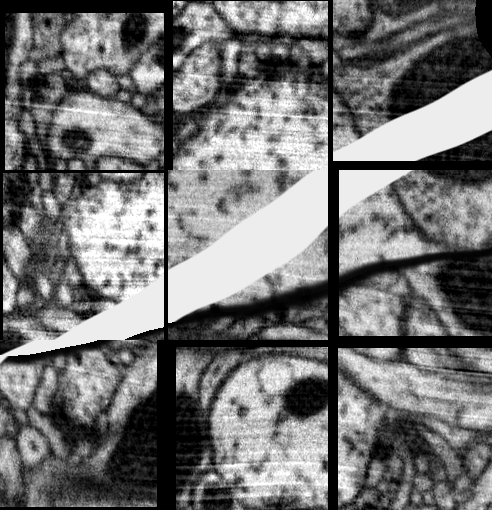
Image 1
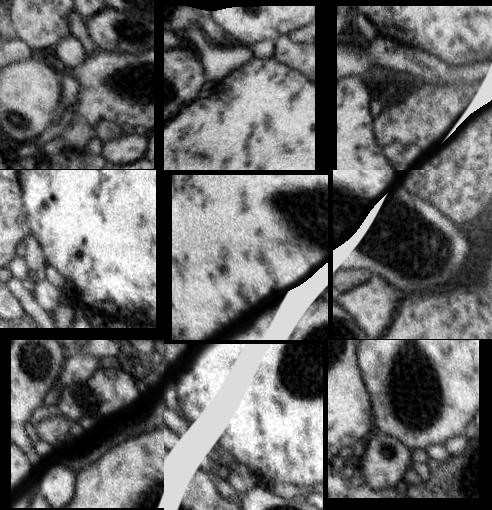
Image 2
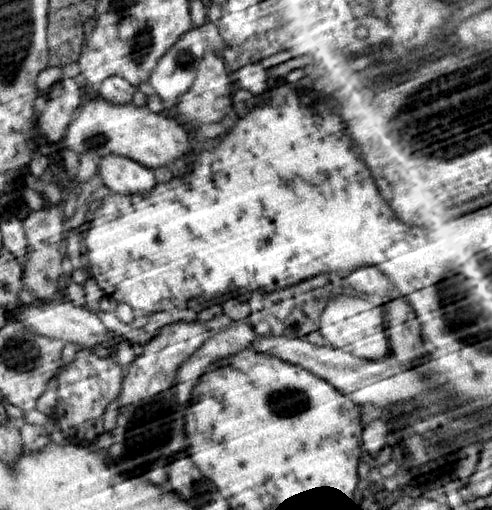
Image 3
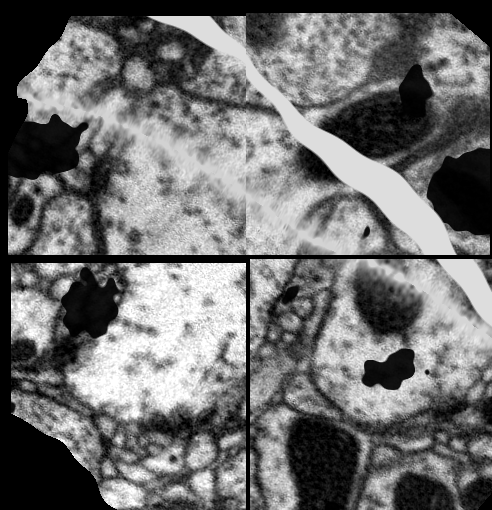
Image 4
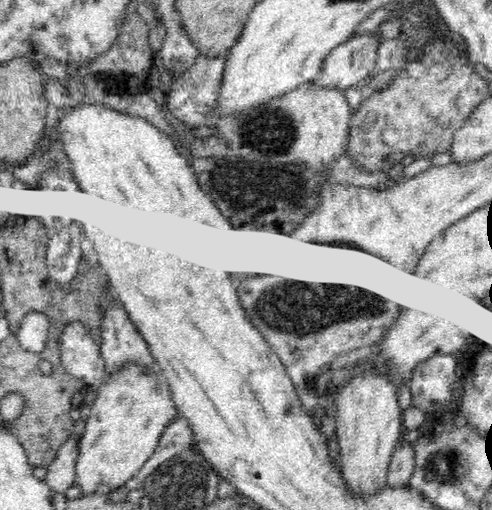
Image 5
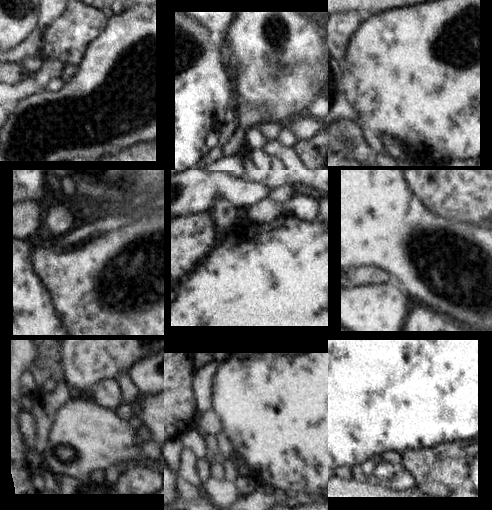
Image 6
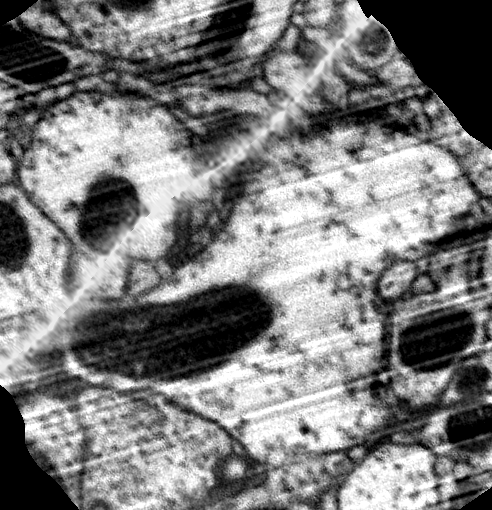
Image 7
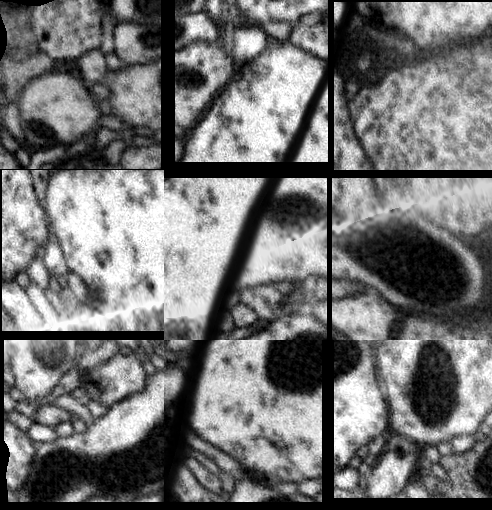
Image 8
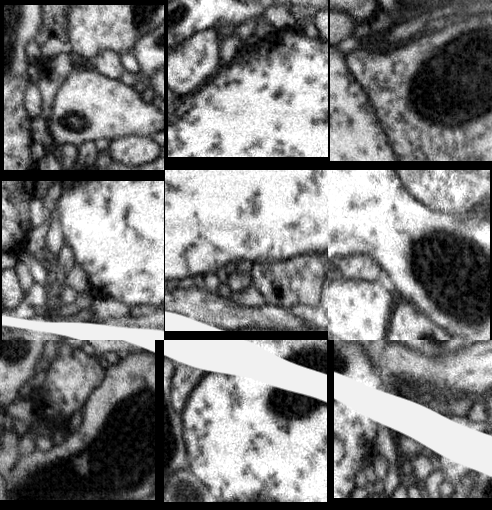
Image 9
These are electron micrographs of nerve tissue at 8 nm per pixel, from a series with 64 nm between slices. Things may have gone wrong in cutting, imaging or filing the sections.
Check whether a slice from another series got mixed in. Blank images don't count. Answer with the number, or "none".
5

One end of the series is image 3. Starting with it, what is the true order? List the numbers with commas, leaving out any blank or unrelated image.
3, 1, 9, 6, 4, 8, 2, 7

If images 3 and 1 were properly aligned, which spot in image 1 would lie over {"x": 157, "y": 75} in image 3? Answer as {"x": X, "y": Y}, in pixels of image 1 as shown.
{"x": 149, "y": 74}

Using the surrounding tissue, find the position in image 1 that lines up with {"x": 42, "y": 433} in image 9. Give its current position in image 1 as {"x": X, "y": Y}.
{"x": 60, "y": 438}

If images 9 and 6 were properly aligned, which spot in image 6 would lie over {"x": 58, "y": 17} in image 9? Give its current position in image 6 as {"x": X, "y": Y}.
{"x": 60, "y": 355}

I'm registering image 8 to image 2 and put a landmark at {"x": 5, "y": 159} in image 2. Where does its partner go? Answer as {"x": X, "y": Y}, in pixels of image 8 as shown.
{"x": 20, "y": 164}

